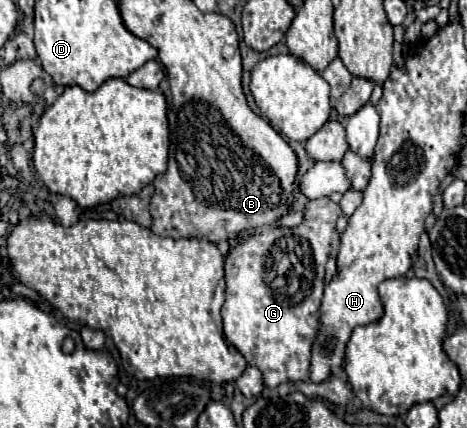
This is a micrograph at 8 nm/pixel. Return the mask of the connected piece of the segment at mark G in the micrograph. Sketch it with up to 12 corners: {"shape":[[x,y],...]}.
{"shape":[[339,205],[225,259],[223,331],[265,385],[309,381]]}

